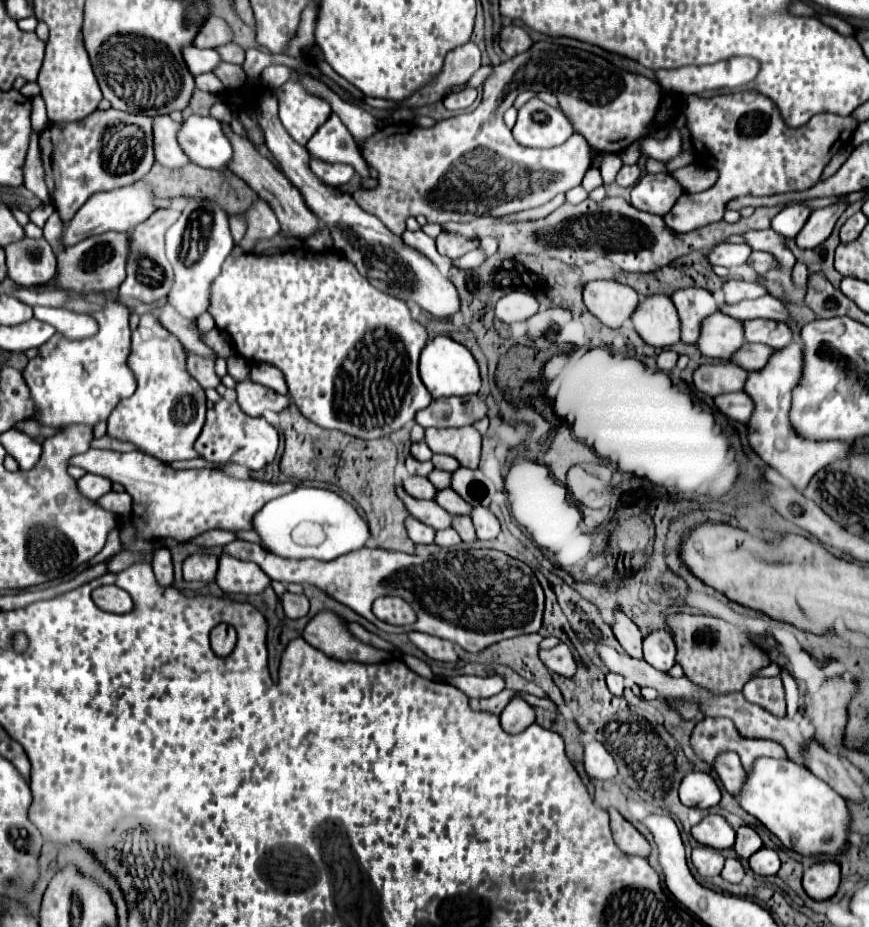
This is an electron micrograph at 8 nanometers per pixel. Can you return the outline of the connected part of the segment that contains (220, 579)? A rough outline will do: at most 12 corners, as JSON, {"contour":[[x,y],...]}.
{"contour":[[220,557],[226,595],[260,595],[272,585],[256,563]]}

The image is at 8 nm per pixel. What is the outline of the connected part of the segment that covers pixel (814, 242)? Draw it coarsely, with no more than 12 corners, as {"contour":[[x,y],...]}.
{"contour":[[844,203],[814,211],[794,237],[800,249],[826,241]]}

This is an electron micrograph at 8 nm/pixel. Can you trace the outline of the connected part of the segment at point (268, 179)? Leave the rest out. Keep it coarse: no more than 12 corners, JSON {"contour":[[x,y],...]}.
{"contour":[[248,139],[232,141],[230,171],[276,213],[282,233],[306,239],[320,221],[300,191]]}

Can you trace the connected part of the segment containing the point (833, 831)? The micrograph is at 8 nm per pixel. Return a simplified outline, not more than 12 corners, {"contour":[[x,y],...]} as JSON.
{"contour":[[758,757],[736,801],[784,847],[836,855],[844,797],[790,759]]}

